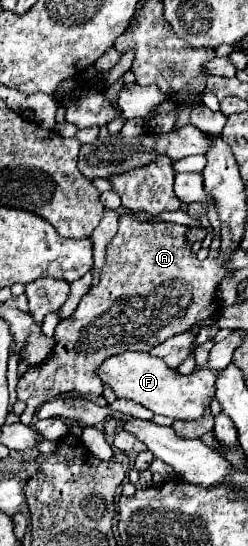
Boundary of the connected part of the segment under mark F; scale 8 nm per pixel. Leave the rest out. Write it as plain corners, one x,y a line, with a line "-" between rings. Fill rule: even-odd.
129,351
129,353
119,353
117,357
109,357
109,361
101,365
99,377
115,391
117,397
131,399
151,409
153,413
183,421
201,419
205,411
209,411
211,401
215,397
215,373
211,369
197,369
191,375
181,375
175,369
167,367
165,361
149,353

